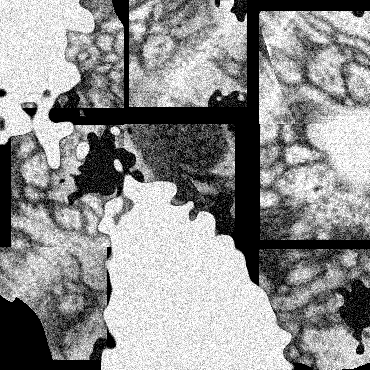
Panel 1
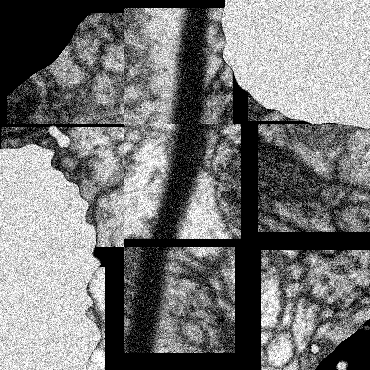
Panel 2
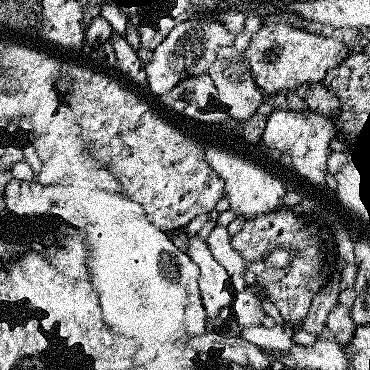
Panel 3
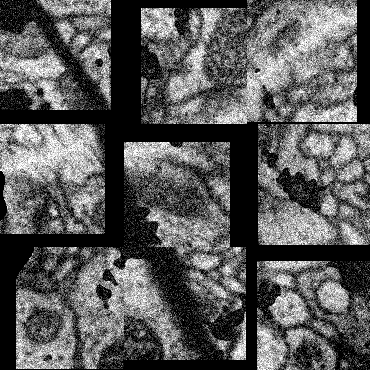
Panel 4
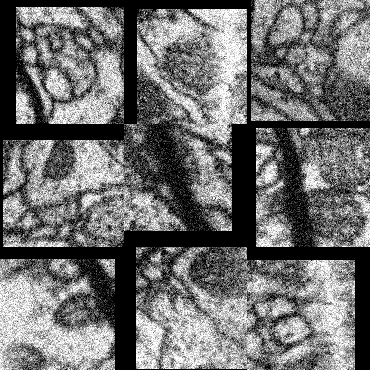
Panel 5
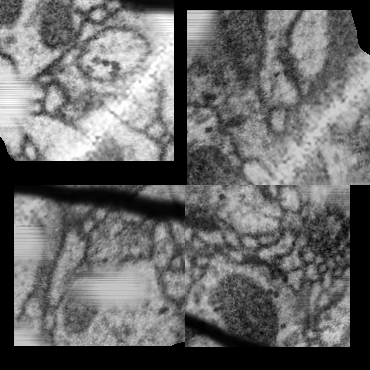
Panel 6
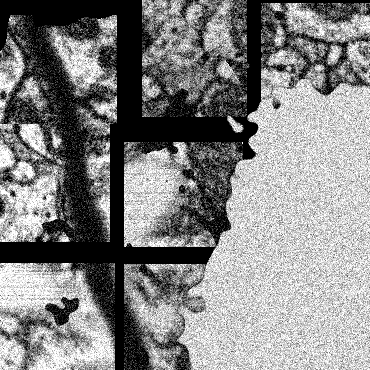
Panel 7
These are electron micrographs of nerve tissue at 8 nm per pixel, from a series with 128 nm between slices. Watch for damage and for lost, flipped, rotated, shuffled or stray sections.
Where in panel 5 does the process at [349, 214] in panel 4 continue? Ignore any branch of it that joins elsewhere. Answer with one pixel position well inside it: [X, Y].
[323, 110]

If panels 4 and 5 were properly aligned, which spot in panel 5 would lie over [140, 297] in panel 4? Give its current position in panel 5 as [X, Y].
[222, 347]

